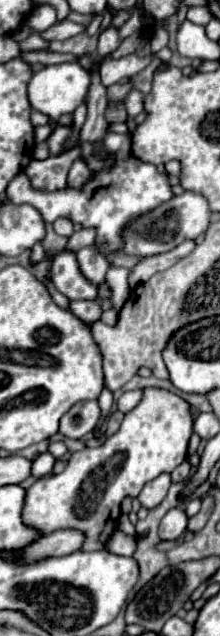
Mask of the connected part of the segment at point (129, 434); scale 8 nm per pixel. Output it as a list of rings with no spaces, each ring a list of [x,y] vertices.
[[[144,389],[144,399],[124,415],[120,429],[106,437],[106,441],[100,447],[94,449],[82,449],[74,451],[70,459],[66,461],[66,467],[58,475],[48,475],[38,479],[26,493],[24,503],[24,521],[38,529],[38,531],[58,531],[58,529],[78,529],[84,531],[86,541],[82,545],[82,551],[98,551],[104,549],[104,543],[108,537],[118,529],[120,519],[120,503],[124,497],[136,497],[140,489],[156,479],[160,473],[172,473],[188,455],[188,441],[192,435],[192,417],[190,417],[190,405],[180,399],[178,395],[166,391],[166,389]]]

